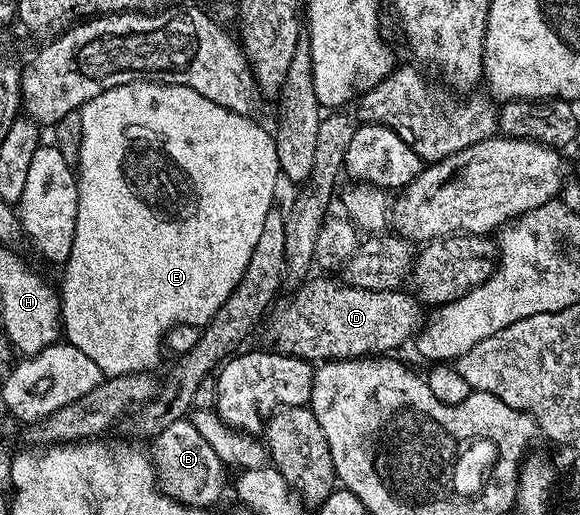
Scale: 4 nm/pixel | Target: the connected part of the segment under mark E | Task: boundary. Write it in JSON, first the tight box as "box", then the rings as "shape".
{"box":[61,83,281,376],"shape":[[[126,83],[120,87],[109,89],[97,97],[93,97],[81,109],[81,153],[79,154],[79,166],[77,168],[77,178],[79,180],[79,200],[77,201],[77,229],[73,237],[73,249],[69,249],[69,257],[65,264],[67,276],[63,279],[63,291],[61,287],[61,327],[65,332],[66,342],[72,343],[85,357],[93,357],[93,362],[97,364],[97,369],[103,371],[104,376],[113,375],[132,375],[138,371],[156,370],[155,366],[159,363],[159,349],[161,350],[161,340],[171,327],[177,326],[178,323],[195,326],[197,328],[206,327],[207,323],[213,318],[214,314],[221,309],[221,305],[229,300],[229,295],[237,289],[238,282],[241,281],[245,273],[245,267],[249,265],[249,257],[256,248],[257,241],[260,240],[261,231],[264,228],[265,215],[269,213],[275,199],[275,186],[281,183],[281,172],[279,162],[277,161],[277,149],[275,148],[275,137],[270,130],[266,131],[263,127],[258,127],[254,123],[254,118],[238,115],[197,93],[188,87],[173,85],[172,83]]]}

